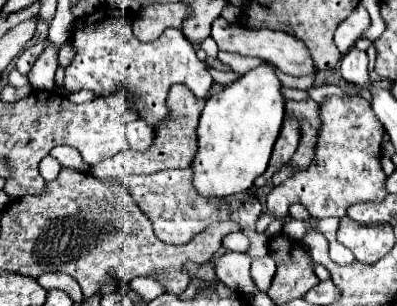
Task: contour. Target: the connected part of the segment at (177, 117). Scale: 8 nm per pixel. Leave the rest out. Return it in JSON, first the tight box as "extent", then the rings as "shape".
{"extent":[126,85,206,173],"shape":[[[173,85],[167,96],[168,123],[154,131],[154,141],[146,151],[126,149],[126,173],[156,173],[160,169],[186,169],[196,149],[196,125],[206,97],[196,97],[185,85]]]}

